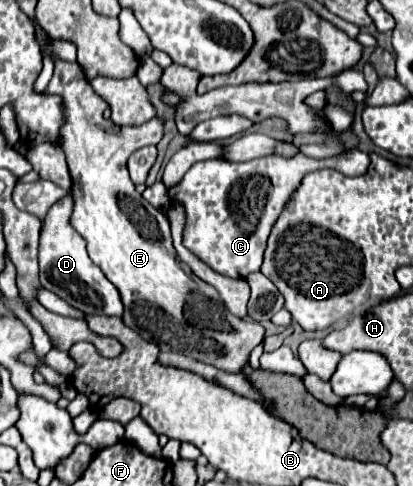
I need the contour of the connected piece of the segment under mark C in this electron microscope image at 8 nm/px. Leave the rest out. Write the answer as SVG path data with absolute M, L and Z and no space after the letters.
M350 150L340 158L328 160L314 160L301 152L292 158L270 154L246 164L214 158L196 162L168 194L172 200L180 200L186 208L186 248L218 274L228 278L246 278L260 270L270 230L278 214L282 214L288 204L288 198L296 192L296 186L300 186L304 174L320 168L334 168L346 176L360 176L368 166L370 158L360 150Z

